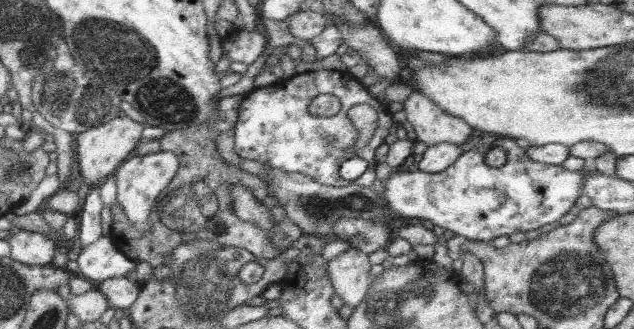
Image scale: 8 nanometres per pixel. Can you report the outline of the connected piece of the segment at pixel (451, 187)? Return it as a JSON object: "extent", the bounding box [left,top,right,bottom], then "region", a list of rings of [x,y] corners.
{"extent":[384,137,584,241],"region":[[[500,137],[494,142],[495,146],[502,146],[506,150],[506,162],[496,167],[484,162],[484,156],[490,146],[480,143],[474,148],[462,152],[454,164],[450,164],[444,172],[427,173],[420,170],[399,172],[394,170],[388,180],[384,182],[386,206],[392,210],[394,217],[419,218],[430,220],[432,224],[455,235],[470,240],[492,241],[497,236],[506,236],[512,232],[526,232],[540,229],[544,224],[559,221],[576,203],[582,194],[584,185],[584,170],[566,170],[562,165],[538,164],[518,146],[514,139]]]}

